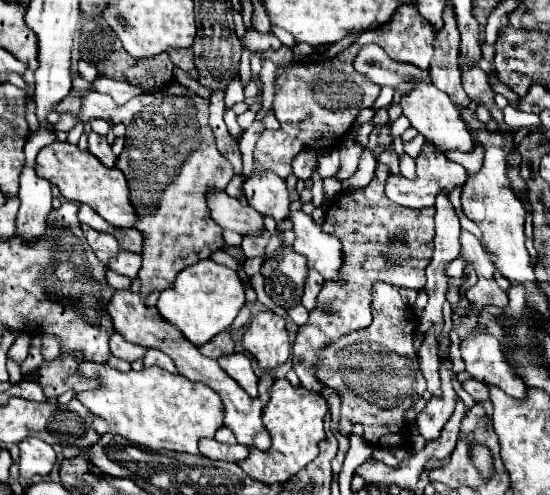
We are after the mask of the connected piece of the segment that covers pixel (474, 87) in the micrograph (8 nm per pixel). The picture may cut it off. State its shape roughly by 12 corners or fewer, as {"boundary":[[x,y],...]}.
{"boundary":[[479,66],[463,70],[463,90],[489,108],[499,130],[513,132],[495,104],[495,92]]}

